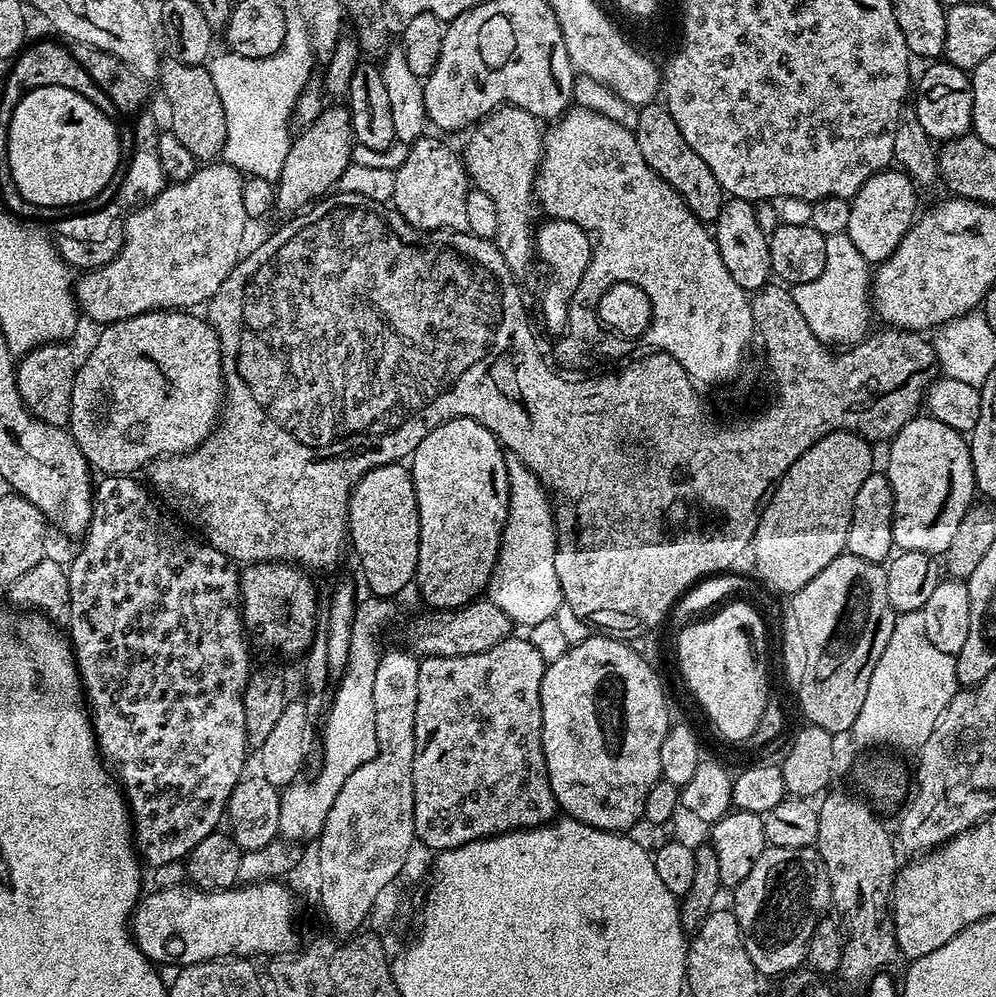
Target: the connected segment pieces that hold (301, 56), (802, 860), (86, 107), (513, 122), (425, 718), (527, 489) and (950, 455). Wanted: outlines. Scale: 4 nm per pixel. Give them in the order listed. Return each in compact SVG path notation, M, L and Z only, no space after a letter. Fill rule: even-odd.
M296 2L284 4L284 17L288 20L286 38L270 58L216 54L207 65L225 110L226 140L223 159L233 164L241 174L273 182L280 179L282 166L286 166L286 154L294 139L294 132L288 129L288 124L293 123L296 103L313 79L312 67L316 64L316 52L312 49L314 32Z
M765 847L758 862L754 862L753 868L750 869L750 874L746 874L746 878L742 878L742 882L735 885L734 892L736 897L733 898L732 904L730 903L730 908L736 913L746 954L750 954L750 962L754 962L757 973L764 978L784 978L797 971L807 961L810 938L814 934L817 922L826 915L832 902L828 875L815 847Z
M42 86L27 92L18 106L14 106L8 127L8 161L18 194L22 194L22 198L26 198L26 202L36 210L68 208L71 204L84 204L94 199L112 179L112 183L117 179L122 164L120 136L112 124L115 124L113 117L98 110L98 106L94 106L94 102L87 100L77 89Z
M504 106L479 121L467 136L468 149L462 152L462 159L468 179L493 200L500 219L494 241L496 249L506 258L508 269L513 274L521 274L534 260L532 204L534 208L536 171L542 150L541 121L526 110Z
M513 634L507 640L482 650L482 654L465 656L426 656L420 660L418 670L418 706L414 710L414 830L417 841L431 850L457 848L466 842L484 840L488 836L500 836L503 832L516 832L520 828L540 828L557 815L558 805L554 790L550 790L550 778L542 754L542 678L546 663L528 638L519 640Z
M516 457L507 459L508 478L508 514L503 528L503 538L500 542L500 554L495 562L495 568L491 572L486 589L487 599L494 602L500 610L505 610L515 625L524 625L531 628L542 620L555 617L557 608L563 604L561 583L554 565L556 553L556 525L555 513L547 489L526 465Z
M929 414L917 415L898 434L892 437L888 448L886 475L892 487L894 514L892 515L892 542L902 552L925 552L939 557L950 546L954 534L968 513L977 495L972 450L961 433Z

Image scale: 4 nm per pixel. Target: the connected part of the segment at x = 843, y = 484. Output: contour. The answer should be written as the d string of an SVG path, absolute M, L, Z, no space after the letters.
M831 432L830 434L826 434L818 442L814 442L814 446L806 449L786 470L786 474L782 479L776 481L770 495L767 497L766 503L763 505L760 521L756 527L756 532L752 536L750 545L750 557L752 556L753 562L756 563L757 574L774 591L791 594L802 590L802 586L806 586L806 582L810 582L810 578L816 577L821 570L826 570L826 566L830 566L830 562L834 562L834 558L845 555L848 546L848 531L850 530L852 511L854 510L854 498L858 498L858 490L862 490L862 482L866 482L866 478L872 475L874 471L874 465L872 465L872 448L873 445L856 432Z

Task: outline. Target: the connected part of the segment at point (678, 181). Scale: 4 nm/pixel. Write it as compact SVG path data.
M653 102L643 105L638 111L638 126L634 129L638 142L638 150L642 150L642 158L646 158L646 166L654 170L667 184L674 186L678 194L690 206L690 210L699 220L715 222L726 199L724 187L714 178L710 166L694 154L694 150L682 138L682 130L678 130L678 122L668 113L663 103Z

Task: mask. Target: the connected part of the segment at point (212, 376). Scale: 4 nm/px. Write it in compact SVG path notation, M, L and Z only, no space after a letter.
M157 310L155 312L143 312L134 318L126 318L122 322L114 322L103 329L96 345L88 352L88 357L83 357L82 363L77 367L74 378L74 390L70 398L70 418L67 427L70 429L74 442L78 442L78 450L88 460L89 465L97 473L104 476L127 476L136 474L139 468L147 469L153 461L162 456L178 456L187 454L207 438L211 432L215 432L218 421L222 416L224 406L224 353L220 351L220 339L212 325L203 315L192 316L188 310Z

